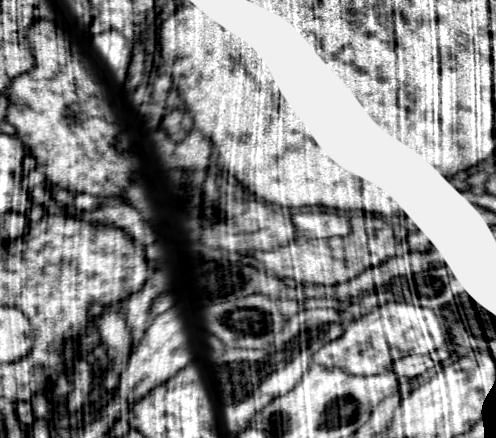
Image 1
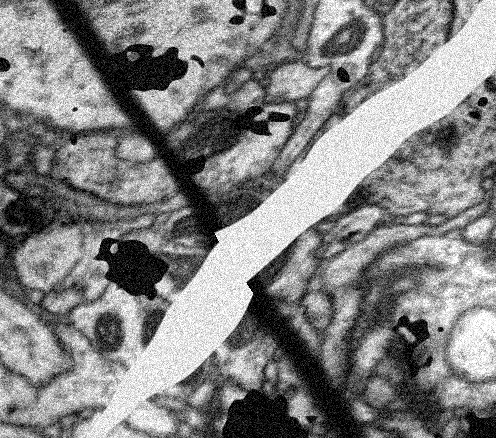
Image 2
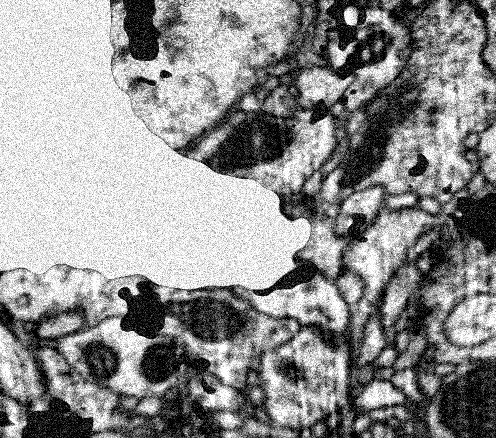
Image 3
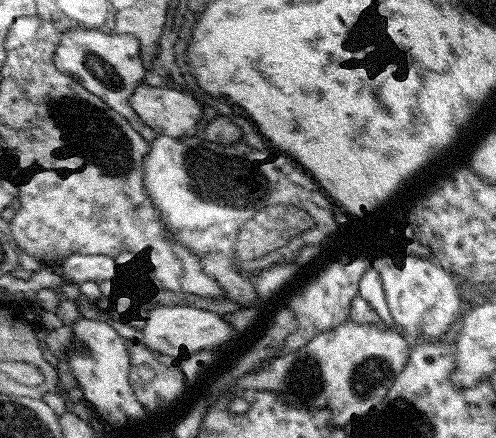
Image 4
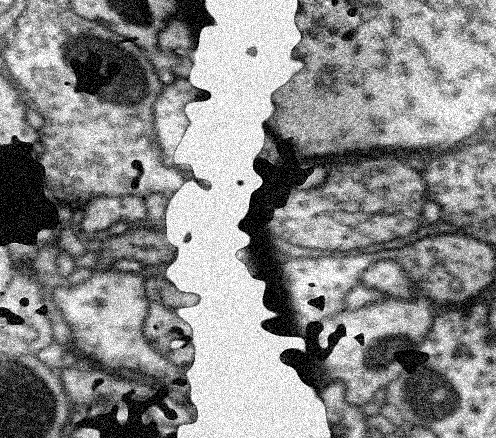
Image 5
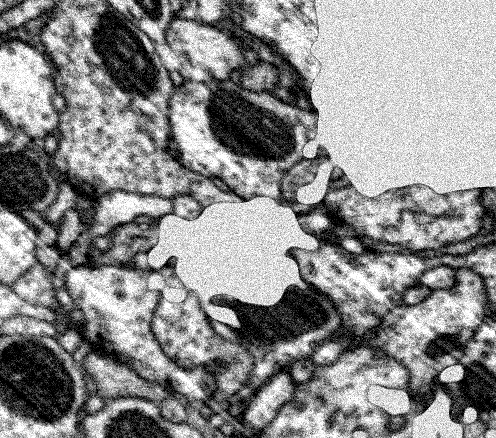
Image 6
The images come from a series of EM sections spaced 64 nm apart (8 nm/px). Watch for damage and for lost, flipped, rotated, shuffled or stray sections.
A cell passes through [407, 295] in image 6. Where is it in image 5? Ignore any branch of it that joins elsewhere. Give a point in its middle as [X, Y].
[361, 297]

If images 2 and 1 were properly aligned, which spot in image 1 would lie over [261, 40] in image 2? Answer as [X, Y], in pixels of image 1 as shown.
[174, 72]

